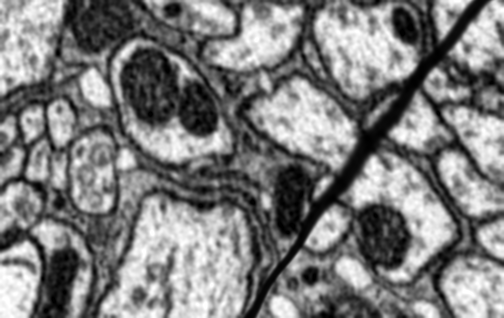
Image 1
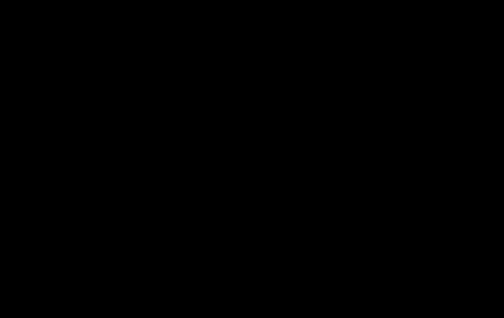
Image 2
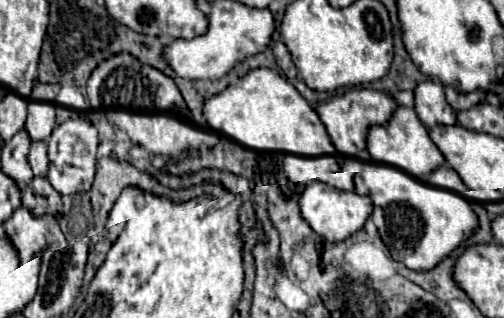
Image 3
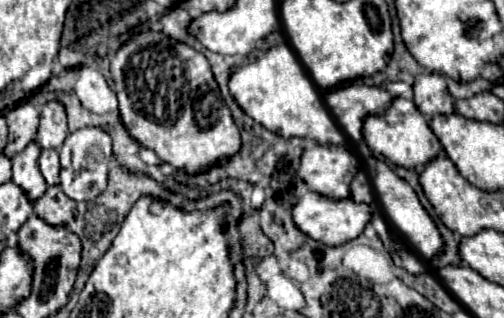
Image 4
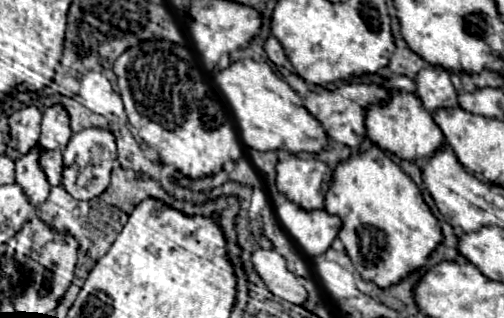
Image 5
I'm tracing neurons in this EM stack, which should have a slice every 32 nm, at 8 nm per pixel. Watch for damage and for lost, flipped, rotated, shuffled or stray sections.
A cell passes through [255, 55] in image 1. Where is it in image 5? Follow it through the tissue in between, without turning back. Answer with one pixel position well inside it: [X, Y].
[215, 27]

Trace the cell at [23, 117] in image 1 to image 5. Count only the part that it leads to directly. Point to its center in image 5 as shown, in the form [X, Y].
[25, 127]

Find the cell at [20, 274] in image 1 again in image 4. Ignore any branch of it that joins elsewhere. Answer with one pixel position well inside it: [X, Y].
[13, 280]

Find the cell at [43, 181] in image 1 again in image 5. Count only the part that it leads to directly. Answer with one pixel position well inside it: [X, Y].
[28, 176]

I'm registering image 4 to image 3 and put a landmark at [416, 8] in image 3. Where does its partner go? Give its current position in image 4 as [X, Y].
[416, 5]

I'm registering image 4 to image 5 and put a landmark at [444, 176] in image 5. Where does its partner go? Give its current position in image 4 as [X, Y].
[438, 180]

